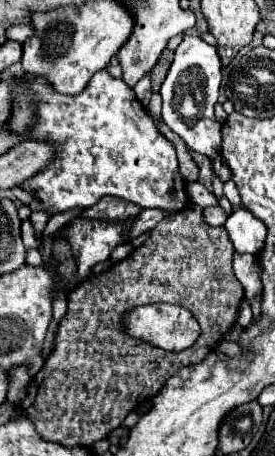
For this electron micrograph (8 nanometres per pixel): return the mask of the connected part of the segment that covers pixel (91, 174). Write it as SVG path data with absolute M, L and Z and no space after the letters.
M100 69L86 85L86 91L74 97L56 95L44 79L36 79L30 87L40 103L38 121L30 137L50 139L58 151L50 167L16 187L20 191L36 191L36 195L16 195L22 203L30 205L32 211L48 211L54 215L74 207L92 207L92 203L96 203L104 195L116 195L134 201L144 209L160 207L168 211L178 211L188 203L184 179L178 173L174 145L158 131L156 123L150 119L148 111L138 101L134 89L128 87L122 79L114 79L108 69Z

